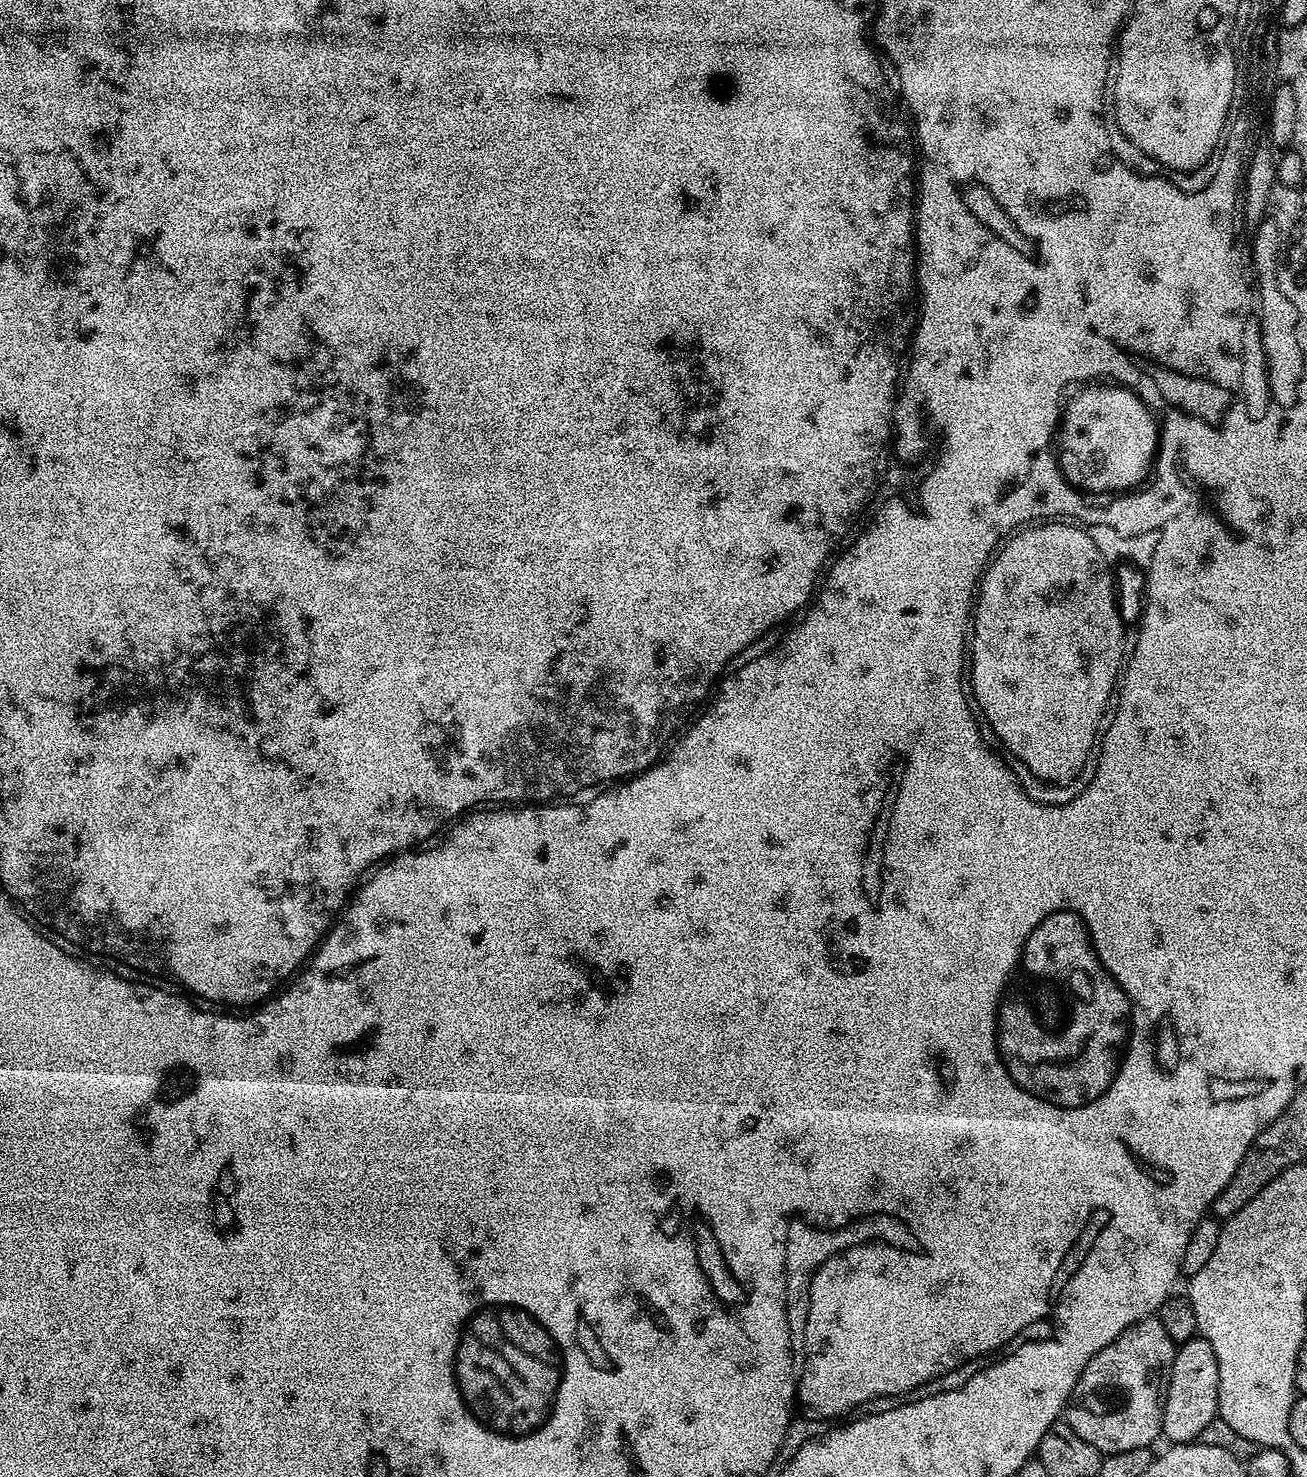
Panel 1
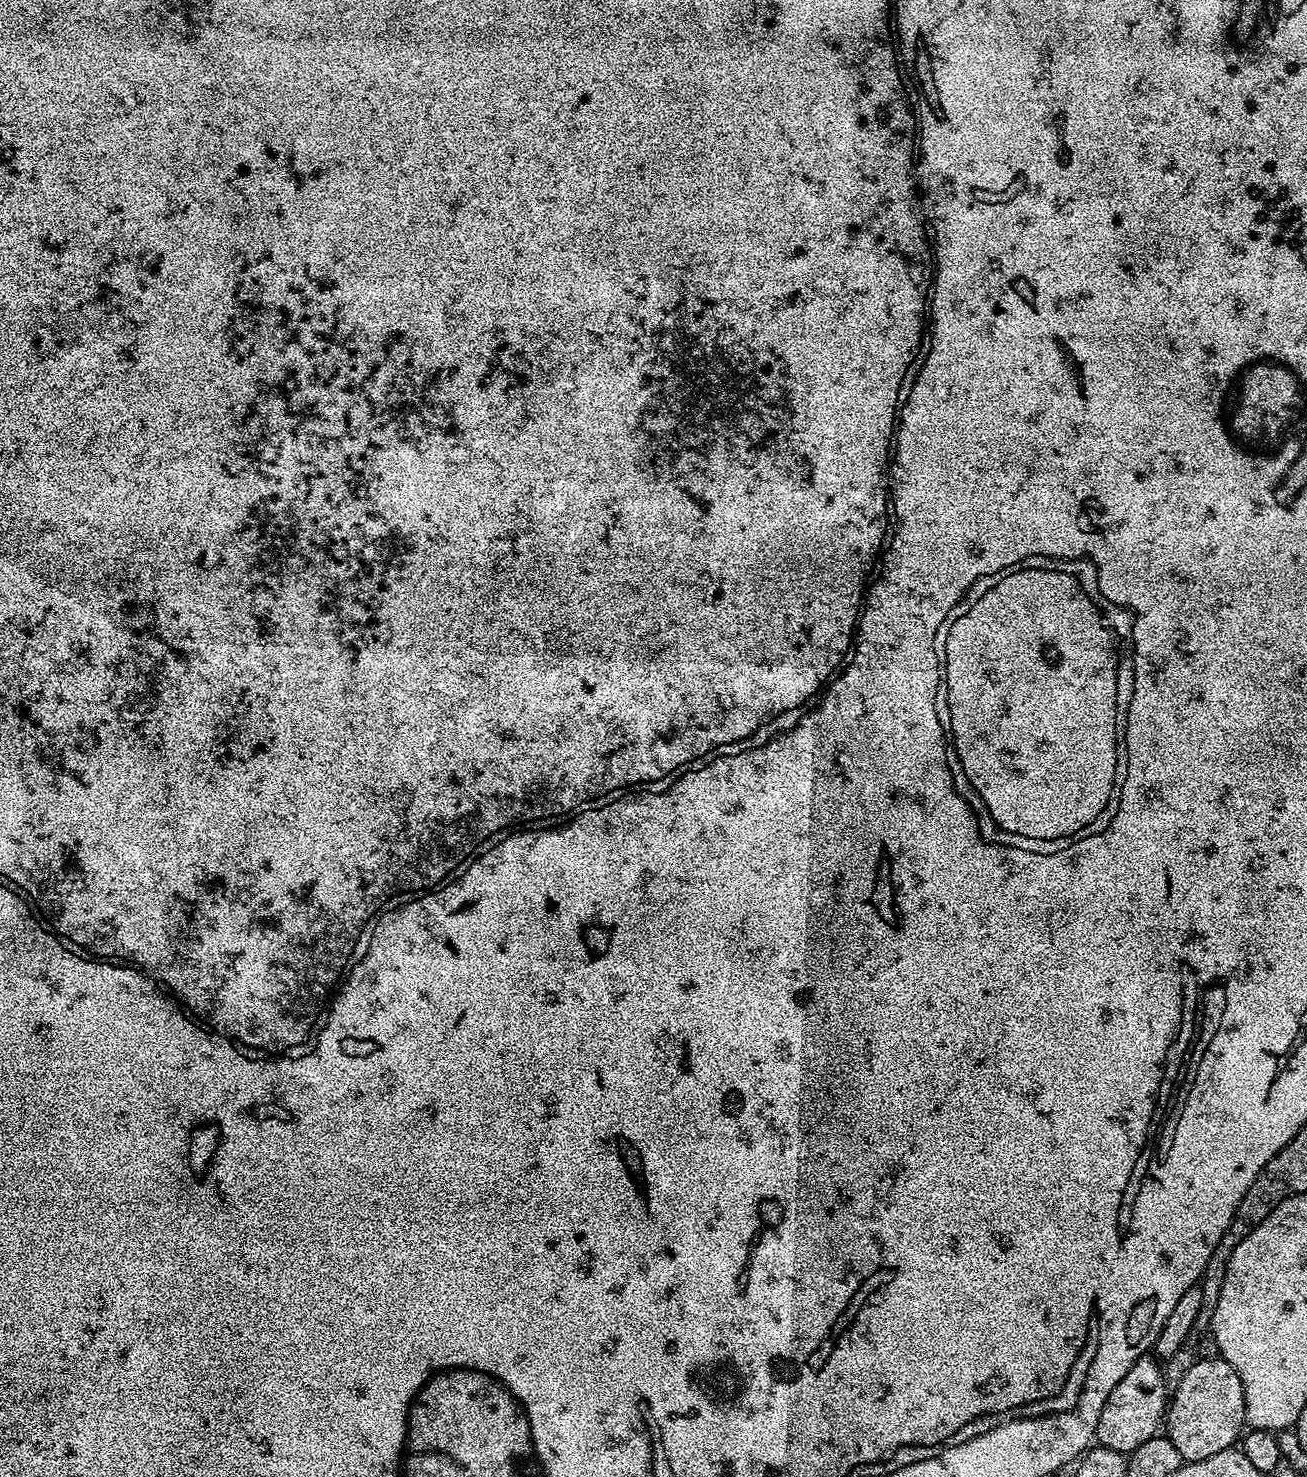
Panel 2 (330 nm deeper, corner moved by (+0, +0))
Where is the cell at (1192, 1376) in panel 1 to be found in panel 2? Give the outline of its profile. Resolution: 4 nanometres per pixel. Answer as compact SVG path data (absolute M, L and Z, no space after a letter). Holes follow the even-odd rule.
M1223 1358L1197 1360L1171 1393L1166 1409L1166 1435L1174 1442L1181 1461L1210 1458L1210 1454L1233 1447L1245 1428L1242 1378L1238 1378L1234 1366Z

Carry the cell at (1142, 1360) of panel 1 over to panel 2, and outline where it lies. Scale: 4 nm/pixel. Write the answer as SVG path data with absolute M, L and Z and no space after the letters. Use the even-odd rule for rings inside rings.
M1148 1354L1140 1356L1138 1362L1126 1370L1126 1378L1110 1390L1110 1398L1106 1398L1102 1414L1098 1414L1095 1439L1099 1447L1125 1454L1138 1450L1142 1442L1150 1442L1150 1438L1161 1431L1169 1403L1170 1389L1164 1380L1161 1361Z

